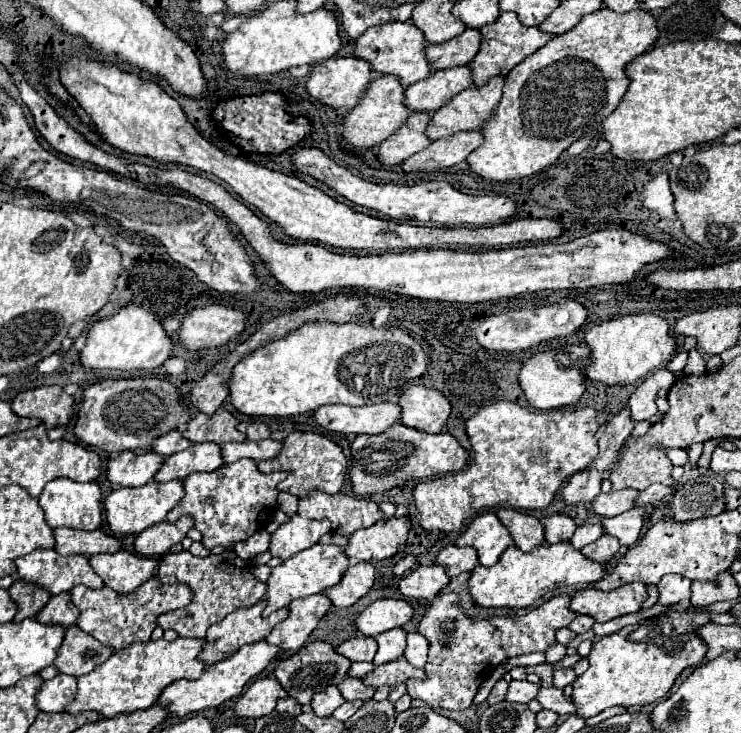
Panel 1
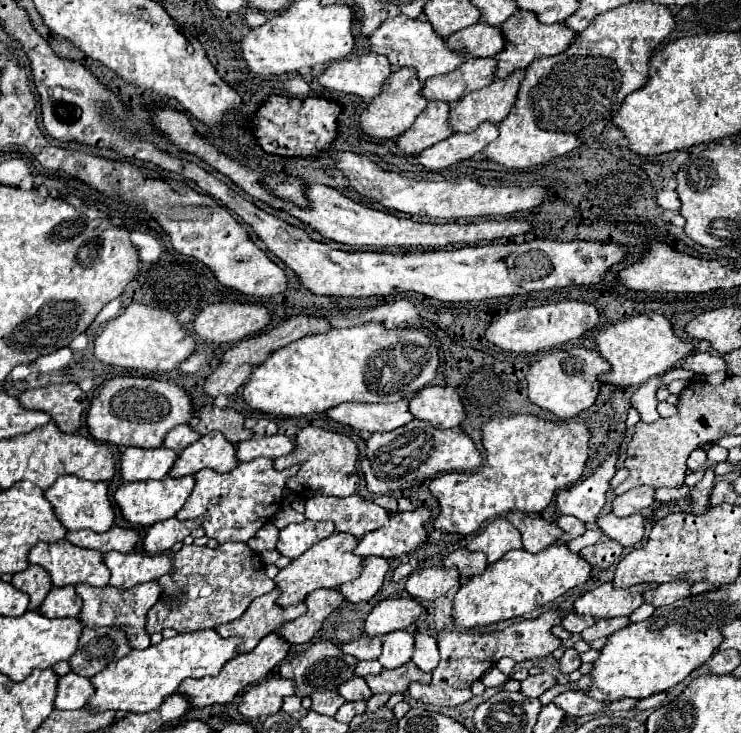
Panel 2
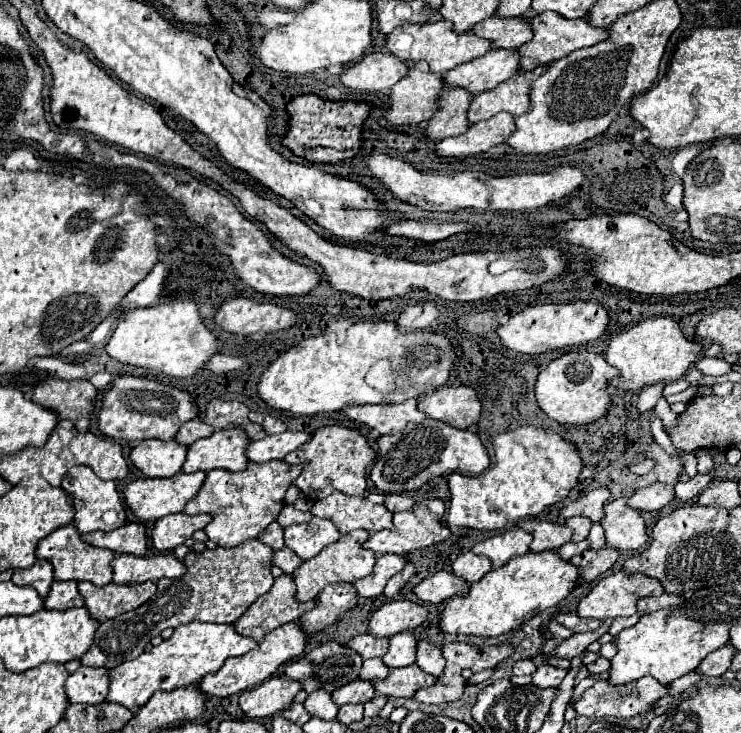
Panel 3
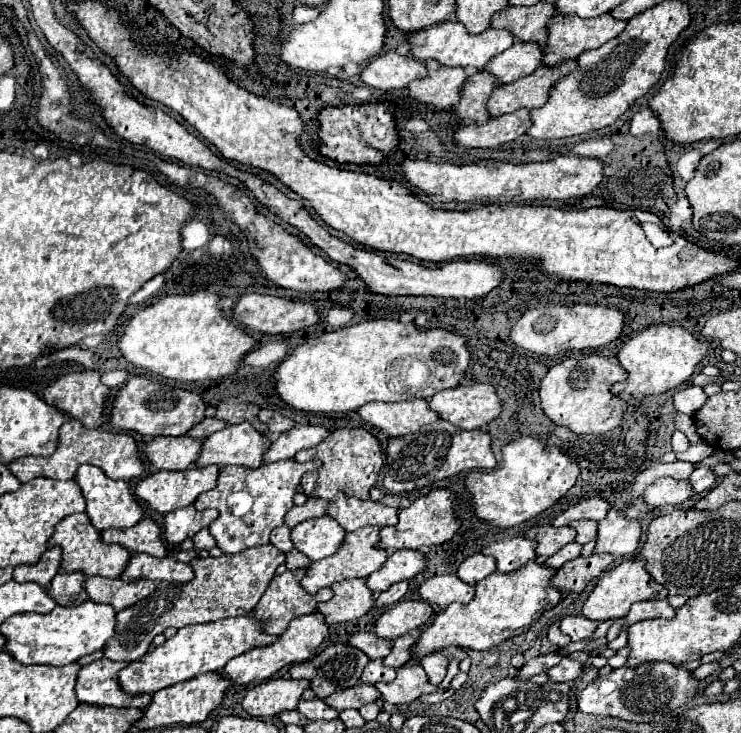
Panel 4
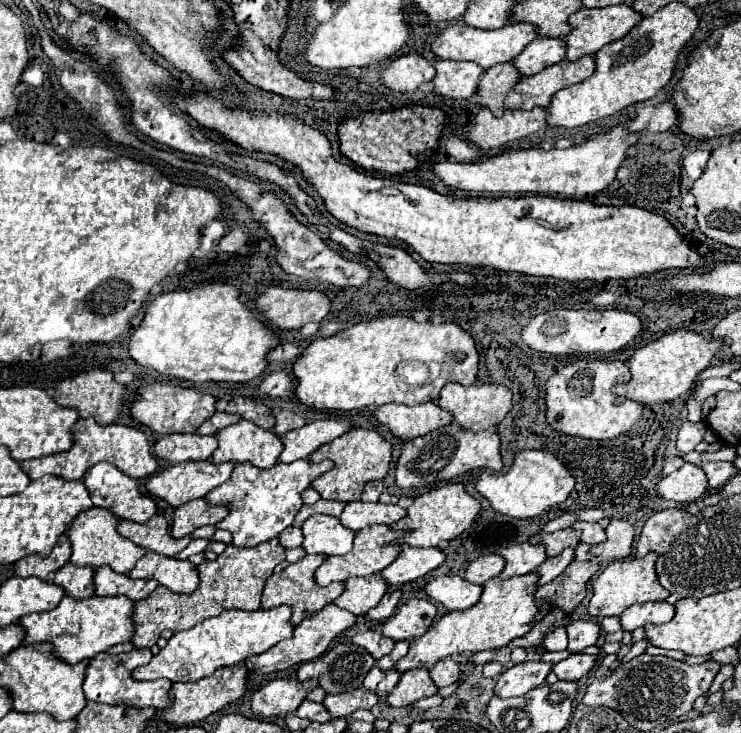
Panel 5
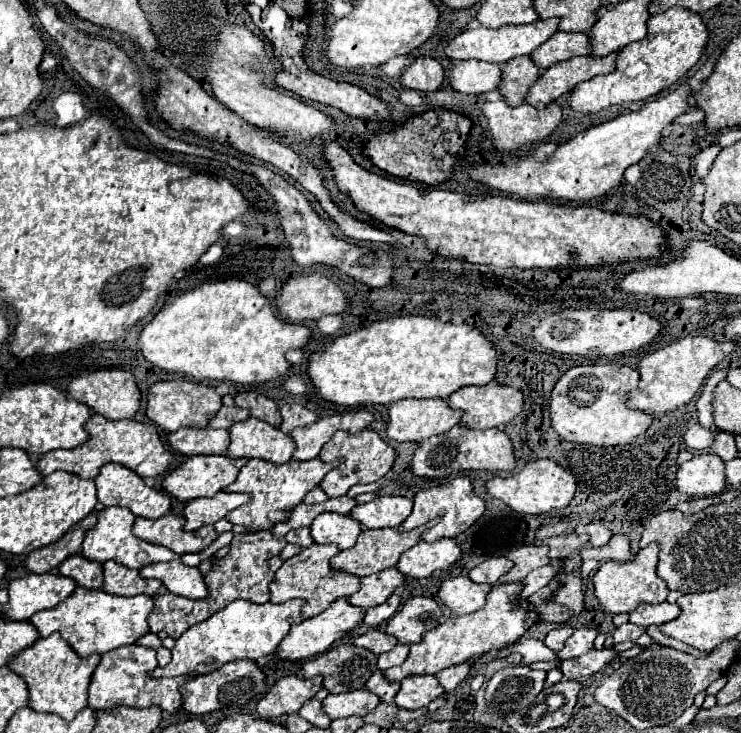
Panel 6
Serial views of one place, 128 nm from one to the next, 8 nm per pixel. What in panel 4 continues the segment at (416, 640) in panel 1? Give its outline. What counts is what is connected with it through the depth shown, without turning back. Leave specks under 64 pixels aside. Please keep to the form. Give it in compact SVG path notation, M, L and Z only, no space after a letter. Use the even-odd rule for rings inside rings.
M434 652L434 654L428 654L424 658L420 658L420 666L424 666L430 682L434 686L438 686L444 676L446 676L446 668L448 668L448 656L442 654L442 652Z

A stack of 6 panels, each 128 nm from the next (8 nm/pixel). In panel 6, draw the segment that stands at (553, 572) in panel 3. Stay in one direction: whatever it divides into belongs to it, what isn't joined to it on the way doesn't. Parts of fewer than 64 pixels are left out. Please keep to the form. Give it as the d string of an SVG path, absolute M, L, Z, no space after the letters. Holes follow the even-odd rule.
M524 582L496 584L488 592L490 596L484 608L480 608L480 612L450 618L438 624L434 630L426 632L422 642L410 646L410 654L400 666L392 666L384 672L386 678L392 682L402 682L406 676L414 674L438 674L440 670L454 664L462 664L472 656L482 656L490 650L500 650L514 644L538 620L538 614L530 610L528 602L520 604L520 588L524 588Z

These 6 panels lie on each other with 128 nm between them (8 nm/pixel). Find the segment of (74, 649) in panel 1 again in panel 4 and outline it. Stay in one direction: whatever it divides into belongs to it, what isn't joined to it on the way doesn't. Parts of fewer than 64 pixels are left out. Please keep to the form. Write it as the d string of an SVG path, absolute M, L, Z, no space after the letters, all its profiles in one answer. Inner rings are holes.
M272 544L260 548L246 548L238 554L222 554L220 558L194 558L190 562L194 570L194 580L182 584L160 582L148 598L116 614L114 636L112 640L108 640L108 646L102 648L104 658L128 664L142 658L148 646L152 644L152 638L156 634L162 634L170 626L184 628L200 622L248 616L258 604L260 596L266 592L280 564L284 564L284 552L280 552Z

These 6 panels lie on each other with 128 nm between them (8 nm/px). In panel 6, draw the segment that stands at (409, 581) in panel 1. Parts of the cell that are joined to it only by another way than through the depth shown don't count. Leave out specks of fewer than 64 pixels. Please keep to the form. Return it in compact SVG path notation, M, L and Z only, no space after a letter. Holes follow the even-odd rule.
M468 576L446 578L438 588L438 598L454 614L472 614L480 610L490 592L488 584L476 584Z

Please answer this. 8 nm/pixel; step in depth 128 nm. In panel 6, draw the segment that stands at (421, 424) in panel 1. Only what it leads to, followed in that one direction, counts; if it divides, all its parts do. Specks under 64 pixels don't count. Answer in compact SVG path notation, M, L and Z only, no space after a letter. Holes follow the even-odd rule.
M464 386L456 390L452 396L448 396L448 406L450 408L460 408L464 412L462 424L466 424L472 430L486 430L486 428L496 428L498 424L508 424L516 414L522 410L522 392L514 386Z

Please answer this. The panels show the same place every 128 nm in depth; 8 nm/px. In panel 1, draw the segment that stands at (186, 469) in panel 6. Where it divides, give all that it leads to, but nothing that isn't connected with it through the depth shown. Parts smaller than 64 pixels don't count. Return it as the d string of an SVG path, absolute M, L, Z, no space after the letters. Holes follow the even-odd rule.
M150 480L148 484L144 484L140 488L116 488L104 500L106 522L108 522L110 530L114 534L118 534L118 536L140 534L148 526L154 526L154 524L162 522L164 516L168 514L168 510L172 510L180 502L182 496L184 496L182 482L166 482L166 484L160 484L160 482Z

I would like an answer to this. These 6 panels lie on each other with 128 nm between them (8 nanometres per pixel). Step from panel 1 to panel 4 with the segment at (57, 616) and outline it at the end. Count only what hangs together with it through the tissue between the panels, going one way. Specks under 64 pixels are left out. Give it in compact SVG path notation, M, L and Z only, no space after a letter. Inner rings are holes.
M60 572L48 588L48 594L56 600L56 604L60 606L78 606L82 602L88 600L88 594L82 590L82 582L86 580L86 576L82 572Z

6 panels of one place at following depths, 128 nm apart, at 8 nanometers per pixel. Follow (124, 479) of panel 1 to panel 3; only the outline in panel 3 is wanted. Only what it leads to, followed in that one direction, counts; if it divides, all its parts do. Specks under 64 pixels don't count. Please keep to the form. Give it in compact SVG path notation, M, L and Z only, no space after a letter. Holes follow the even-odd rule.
M144 440L130 452L130 462L144 478L170 478L180 472L188 448L176 440Z

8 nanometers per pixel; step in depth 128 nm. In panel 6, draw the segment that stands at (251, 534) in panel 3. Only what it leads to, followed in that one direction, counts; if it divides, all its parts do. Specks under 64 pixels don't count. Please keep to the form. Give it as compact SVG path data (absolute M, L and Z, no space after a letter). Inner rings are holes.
M252 458L248 460L248 464L238 472L238 478L224 488L224 492L246 492L250 494L248 504L228 512L226 520L232 524L240 524L246 528L246 532L260 532L260 530L272 530L278 522L288 522L290 512L294 506L298 506L302 502L302 498L320 484L320 480L334 470L338 464L336 462L322 462L318 458L314 460L306 460L306 462L296 462L290 460L282 466L266 462L266 460L258 460Z

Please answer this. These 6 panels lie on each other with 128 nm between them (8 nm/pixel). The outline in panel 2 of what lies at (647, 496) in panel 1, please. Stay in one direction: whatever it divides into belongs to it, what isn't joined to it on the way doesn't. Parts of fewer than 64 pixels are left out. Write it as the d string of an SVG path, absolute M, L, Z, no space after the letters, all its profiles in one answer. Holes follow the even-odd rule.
M678 486L678 488L656 488L654 490L654 500L658 502L672 502L672 500L680 500L688 494L688 486Z

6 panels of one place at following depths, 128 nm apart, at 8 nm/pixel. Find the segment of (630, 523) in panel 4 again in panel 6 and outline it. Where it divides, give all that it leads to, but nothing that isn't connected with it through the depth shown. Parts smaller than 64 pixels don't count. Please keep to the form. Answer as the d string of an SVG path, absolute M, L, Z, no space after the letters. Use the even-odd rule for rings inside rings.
M612 534L612 540L606 546L600 548L584 548L580 552L580 556L584 560L594 558L598 562L608 562L608 560L616 560L616 562L628 562L630 560L630 540L624 534Z

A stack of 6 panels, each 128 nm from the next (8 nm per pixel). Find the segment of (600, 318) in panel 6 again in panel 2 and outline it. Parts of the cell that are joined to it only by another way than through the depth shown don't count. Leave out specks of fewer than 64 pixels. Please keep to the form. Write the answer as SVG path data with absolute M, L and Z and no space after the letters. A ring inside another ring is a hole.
M564 300L556 304L546 304L538 308L522 308L500 316L486 328L486 340L508 352L538 352L558 344L566 344L572 338L582 336L598 324L598 310L592 304Z

